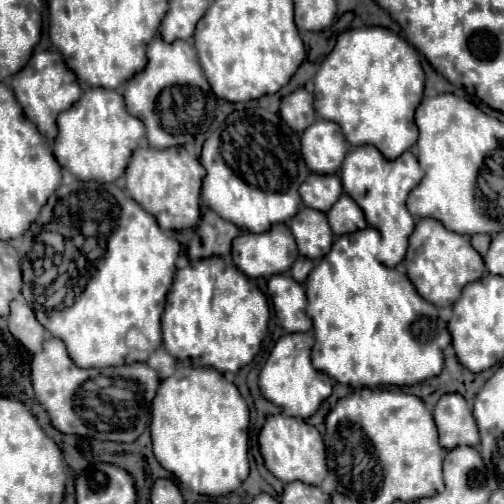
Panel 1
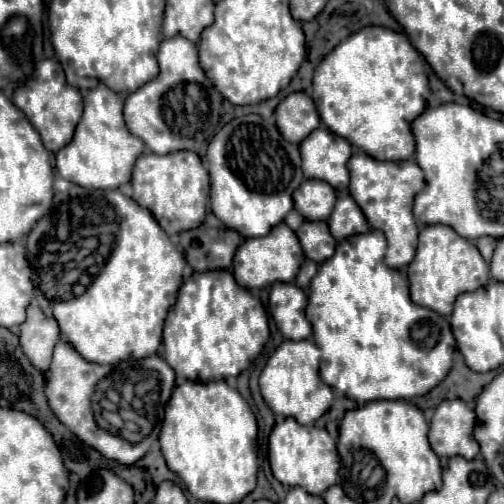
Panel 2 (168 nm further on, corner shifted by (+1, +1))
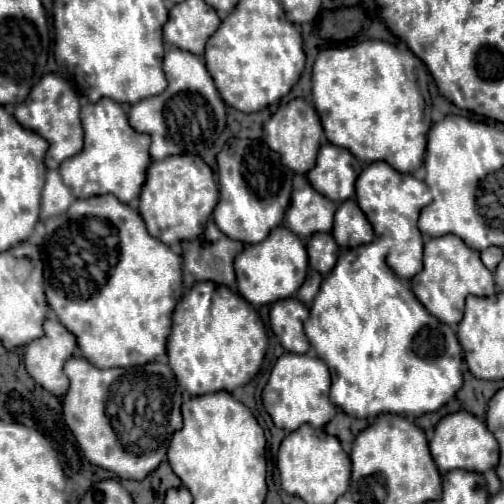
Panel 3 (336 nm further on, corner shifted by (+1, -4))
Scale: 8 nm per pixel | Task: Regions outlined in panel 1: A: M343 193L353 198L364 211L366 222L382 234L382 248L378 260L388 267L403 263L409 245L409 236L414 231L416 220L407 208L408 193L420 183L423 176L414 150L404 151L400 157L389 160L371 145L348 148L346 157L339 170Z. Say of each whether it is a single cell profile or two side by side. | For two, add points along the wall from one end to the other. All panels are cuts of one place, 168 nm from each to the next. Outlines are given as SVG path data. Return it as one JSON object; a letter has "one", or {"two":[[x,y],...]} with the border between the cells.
{"A":"one"}

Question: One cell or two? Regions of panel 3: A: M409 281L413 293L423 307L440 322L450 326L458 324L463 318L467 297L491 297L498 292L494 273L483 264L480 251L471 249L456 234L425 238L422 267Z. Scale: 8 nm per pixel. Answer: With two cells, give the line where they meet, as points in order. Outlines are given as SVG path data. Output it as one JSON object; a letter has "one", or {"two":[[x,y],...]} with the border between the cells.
{"A":"one"}

